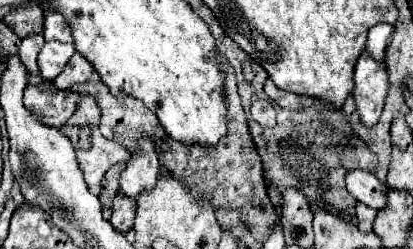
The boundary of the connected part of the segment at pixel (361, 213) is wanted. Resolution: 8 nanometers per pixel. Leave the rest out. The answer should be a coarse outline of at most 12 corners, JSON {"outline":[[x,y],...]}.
{"outline":[[357,204],[355,216],[361,232],[373,232],[377,210]]}

